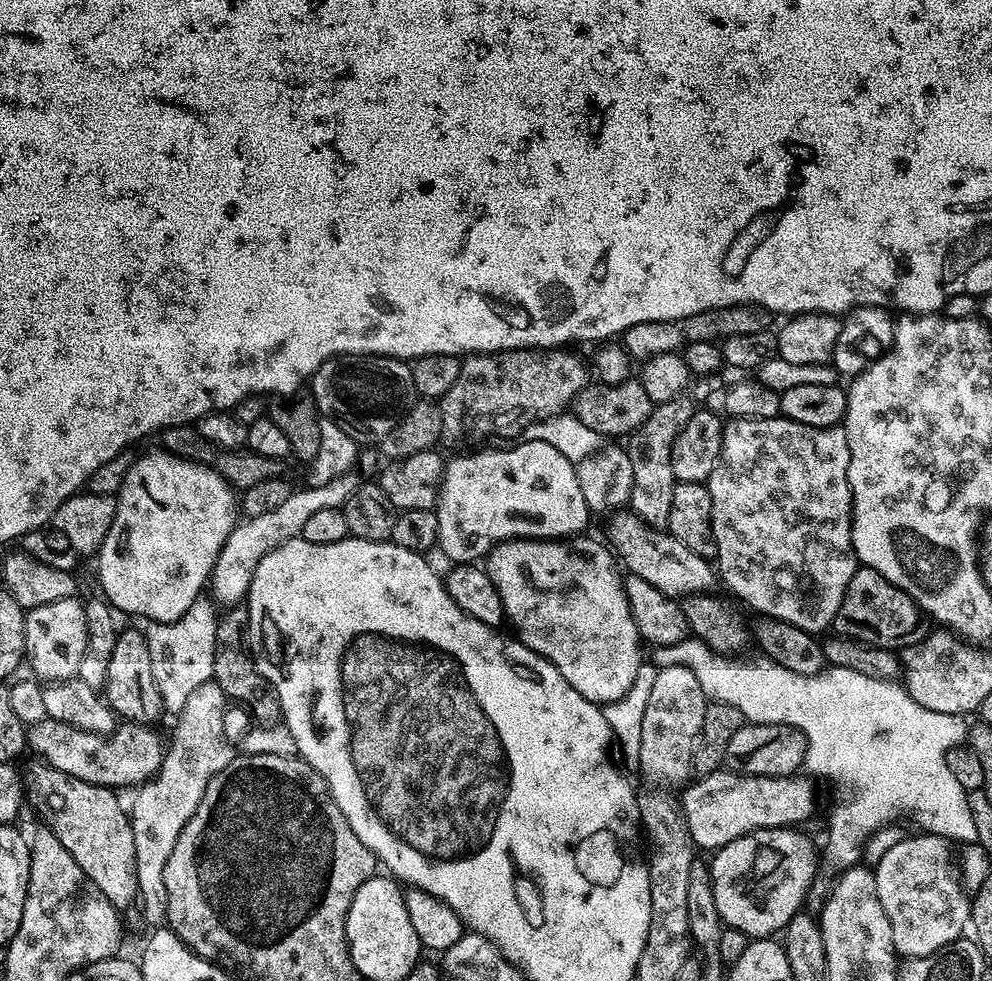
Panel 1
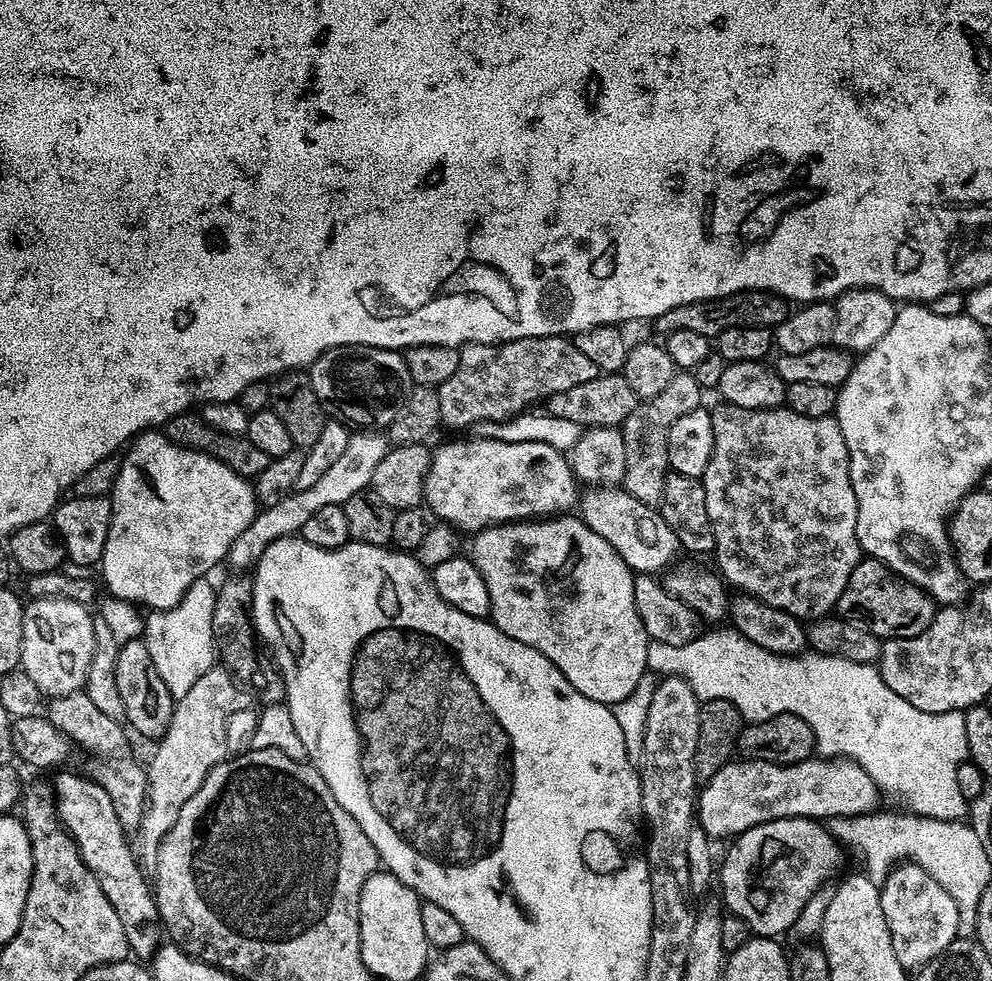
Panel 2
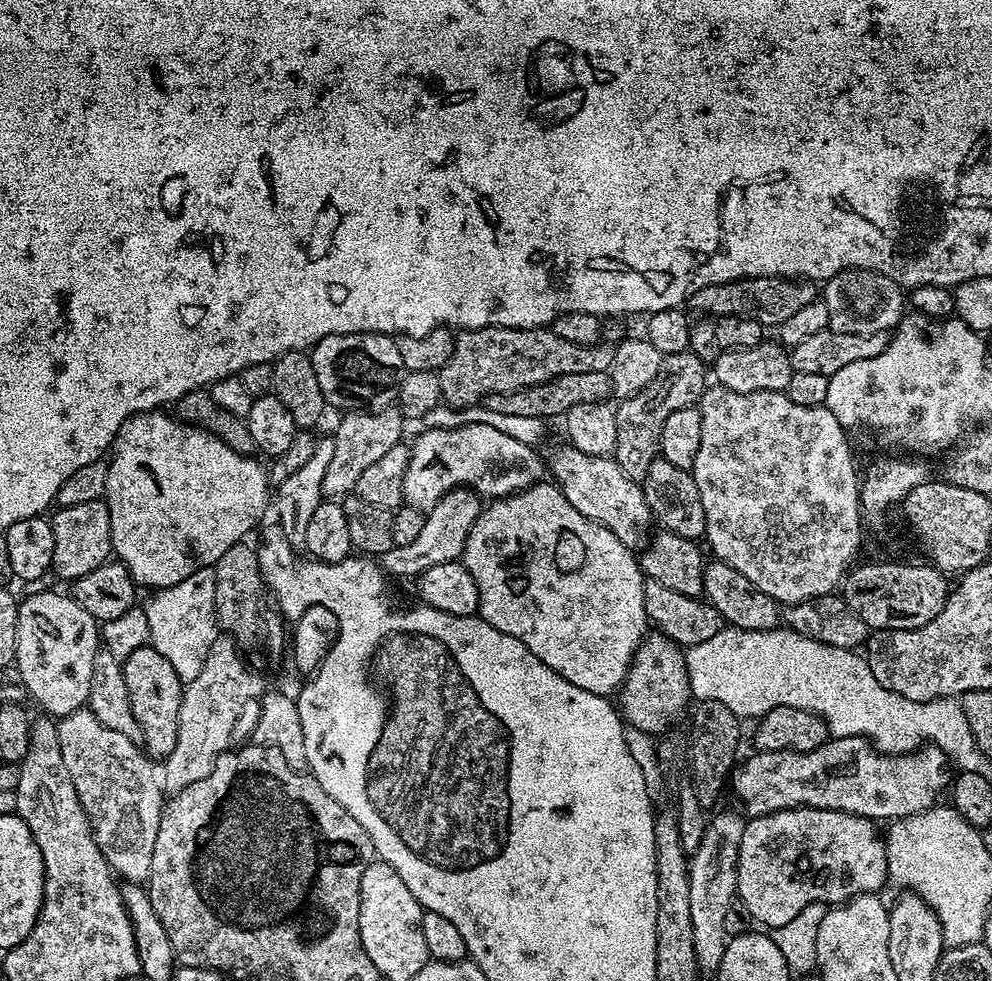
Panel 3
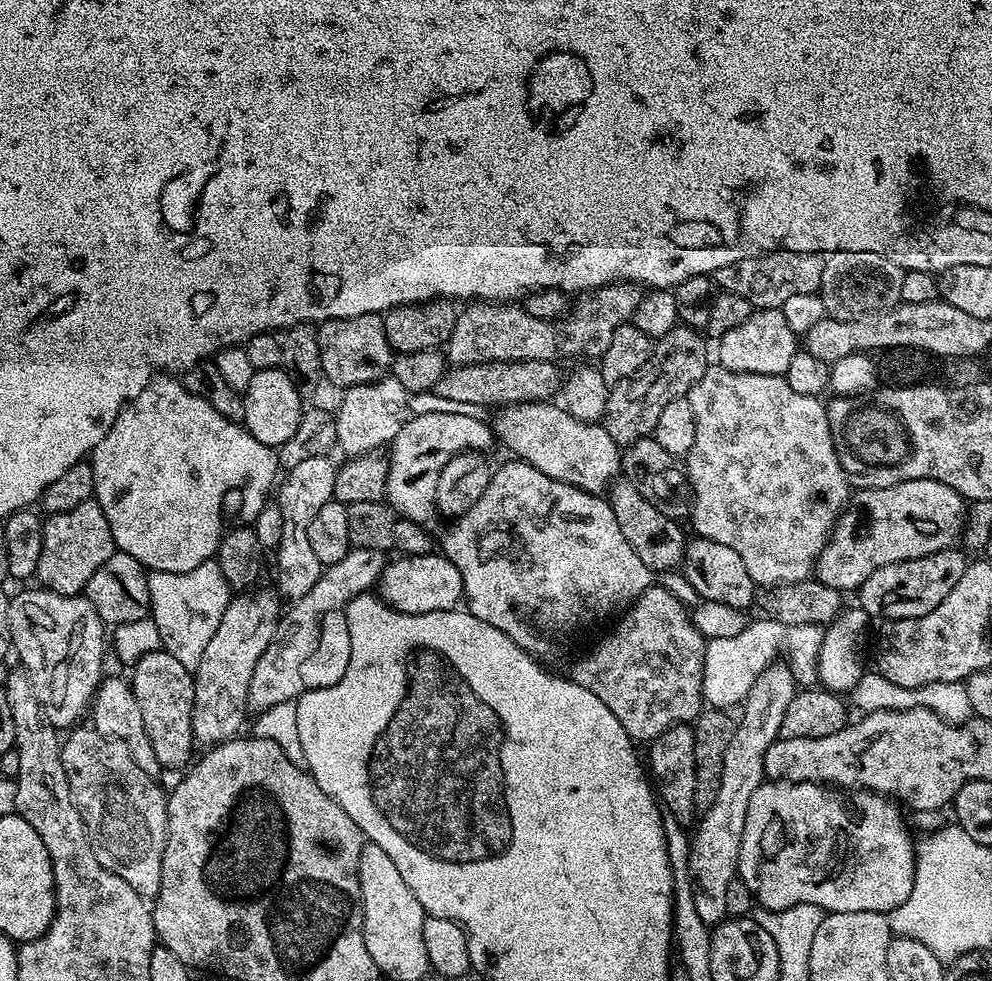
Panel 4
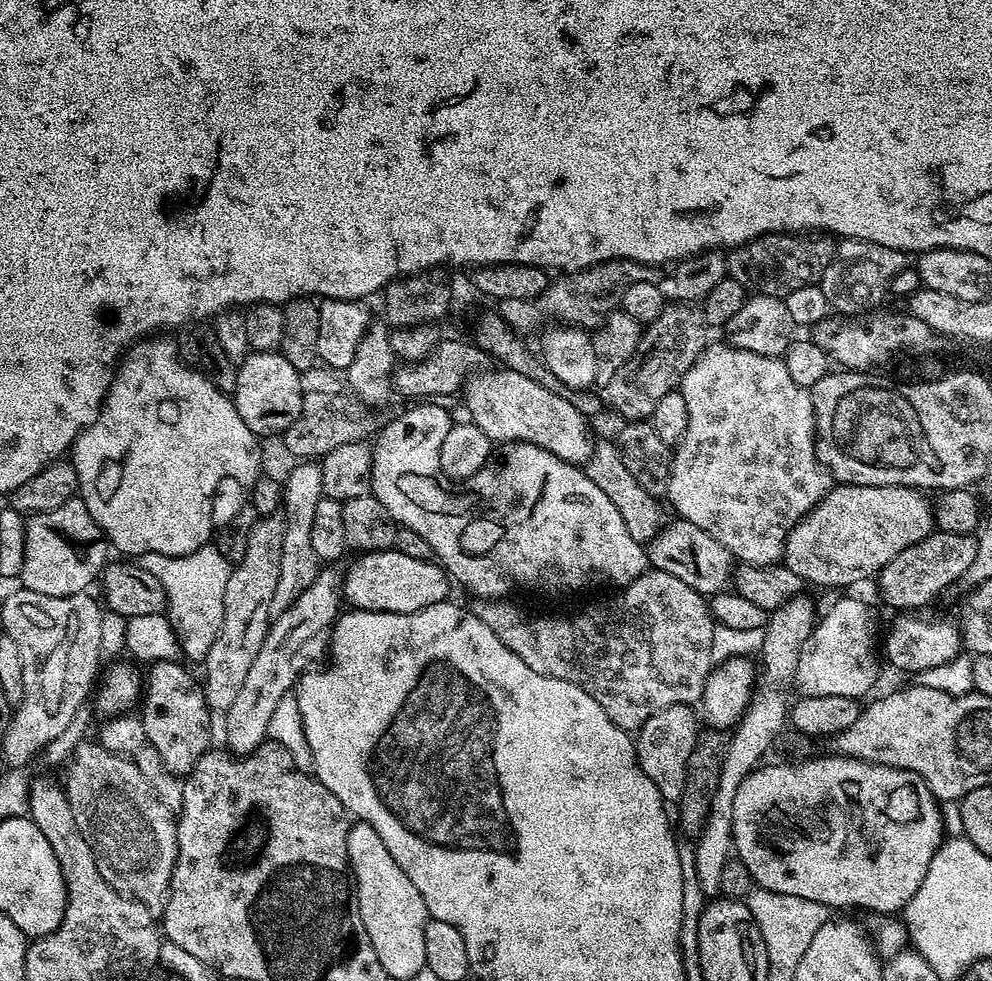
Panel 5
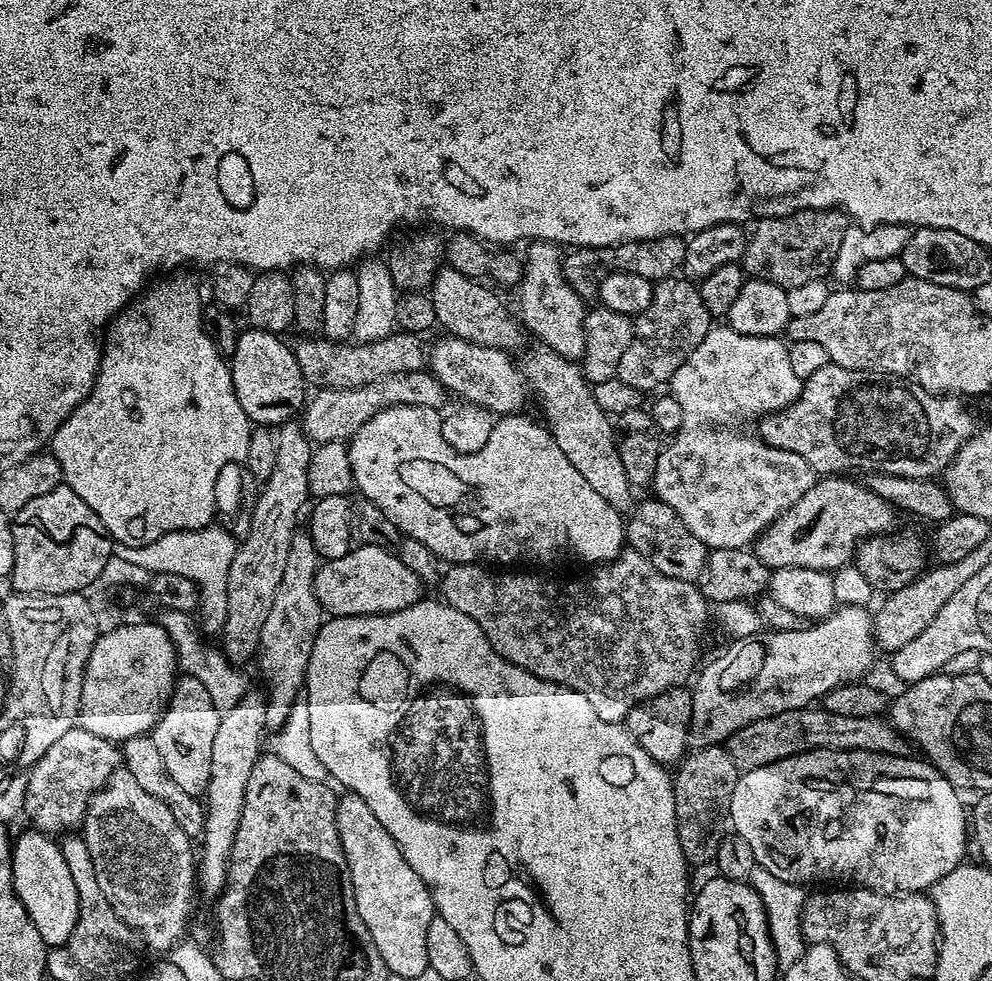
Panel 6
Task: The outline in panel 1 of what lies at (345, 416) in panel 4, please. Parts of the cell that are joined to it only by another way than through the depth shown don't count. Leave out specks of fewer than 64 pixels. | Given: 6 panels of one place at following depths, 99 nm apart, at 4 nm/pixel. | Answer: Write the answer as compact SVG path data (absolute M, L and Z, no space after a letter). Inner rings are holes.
M341 477L333 484L318 484L307 486L301 492L296 490L289 491L286 502L278 506L275 510L268 510L266 514L260 514L251 518L244 518L232 529L230 538L222 546L218 554L218 562L214 562L212 574L210 577L210 592L212 588L211 599L217 605L228 604L227 606L236 606L247 597L254 570L258 570L258 562L270 550L282 546L287 540L295 540L299 537L302 526L306 526L307 520L323 508L339 508L350 498L350 494L357 486L357 481L351 477Z

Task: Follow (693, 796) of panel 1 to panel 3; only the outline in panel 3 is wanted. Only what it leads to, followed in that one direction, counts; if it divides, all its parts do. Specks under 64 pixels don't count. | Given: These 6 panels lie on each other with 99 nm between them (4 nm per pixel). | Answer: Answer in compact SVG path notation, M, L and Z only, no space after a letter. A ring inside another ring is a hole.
M838 736L828 739L822 746L818 746L818 750L809 752L753 751L751 755L730 777L730 788L736 791L736 796L740 799L739 807L749 817L765 816L787 808L817 808L849 812L877 822L895 822L905 816L928 811L939 801L936 799L939 798L940 791L943 788L945 791L950 784L950 761L944 751L935 746L921 746L914 752L903 754L881 754L872 747L872 741L862 736Z

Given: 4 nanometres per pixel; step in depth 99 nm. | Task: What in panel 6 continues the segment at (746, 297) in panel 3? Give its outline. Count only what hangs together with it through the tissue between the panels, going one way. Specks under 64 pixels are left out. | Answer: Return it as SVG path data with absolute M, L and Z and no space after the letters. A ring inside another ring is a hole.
M803 208L789 216L766 216L755 224L756 229L748 236L742 267L751 279L774 282L786 289L825 279L850 227L848 217L838 208Z

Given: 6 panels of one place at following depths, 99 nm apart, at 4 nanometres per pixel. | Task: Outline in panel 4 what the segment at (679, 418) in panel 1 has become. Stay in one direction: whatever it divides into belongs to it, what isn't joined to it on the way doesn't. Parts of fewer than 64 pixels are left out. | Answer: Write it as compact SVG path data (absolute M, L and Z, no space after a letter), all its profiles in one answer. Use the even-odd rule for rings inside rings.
M678 326L670 334L655 341L652 356L641 372L629 380L611 385L608 389L608 411L602 421L610 438L619 446L627 446L652 436L658 426L658 414L674 398L687 396L710 367L705 337L697 329Z

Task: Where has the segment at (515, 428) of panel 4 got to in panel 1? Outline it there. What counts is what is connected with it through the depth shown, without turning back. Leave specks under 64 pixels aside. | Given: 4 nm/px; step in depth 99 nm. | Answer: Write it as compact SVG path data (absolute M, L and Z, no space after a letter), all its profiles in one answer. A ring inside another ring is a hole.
M631 510L617 515L615 520L616 525L610 532L610 548L618 557L619 563L628 567L627 571L631 575L650 582L650 586L673 598L707 593L711 589L708 587L714 582L717 583L718 576L713 565L703 556L694 554L694 550L686 550L686 546L682 546L678 538L668 535L667 531L653 530L645 526Z

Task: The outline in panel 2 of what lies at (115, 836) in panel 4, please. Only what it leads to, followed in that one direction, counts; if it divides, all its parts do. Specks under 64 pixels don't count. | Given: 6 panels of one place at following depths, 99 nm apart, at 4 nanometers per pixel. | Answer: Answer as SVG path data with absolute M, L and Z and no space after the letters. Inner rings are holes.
M82 690L65 696L51 697L46 704L46 715L49 722L75 747L77 744L78 747L93 752L100 759L100 764L94 765L92 772L90 771L91 779L100 784L102 790L106 790L106 794L110 794L114 810L118 810L118 818L124 829L139 829L148 794L148 773L143 763L136 764L131 750L127 748L129 733L125 725L102 714L102 710L98 710L98 706L94 706L94 702L90 702L90 698Z

